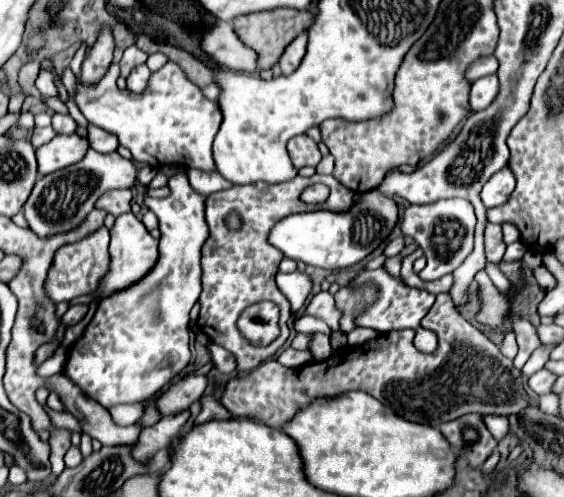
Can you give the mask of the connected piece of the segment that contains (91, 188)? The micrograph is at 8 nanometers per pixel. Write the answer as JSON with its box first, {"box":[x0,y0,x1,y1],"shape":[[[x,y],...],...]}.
{"box":[24,149,156,237],"shape":[[[88,149],[86,157],[72,167],[60,169],[56,173],[50,173],[46,177],[40,177],[32,189],[32,195],[28,197],[24,205],[24,215],[30,223],[30,229],[38,237],[50,237],[56,233],[64,233],[74,229],[82,223],[82,219],[94,209],[94,201],[108,189],[130,189],[134,181],[138,179],[142,185],[148,185],[152,177],[156,175],[156,169],[152,173],[152,167],[142,167],[136,171],[132,161],[120,157],[118,153],[102,155],[94,149]]]}

